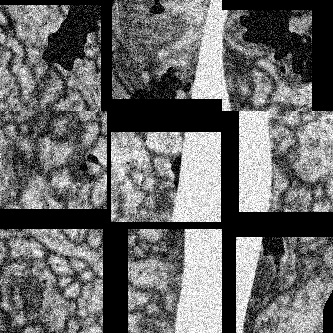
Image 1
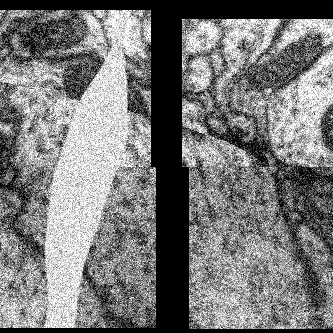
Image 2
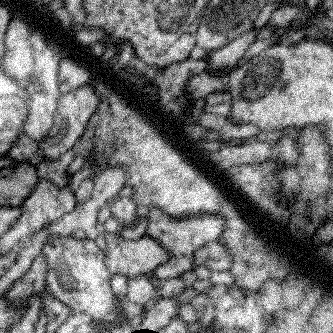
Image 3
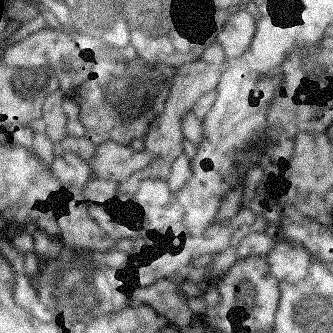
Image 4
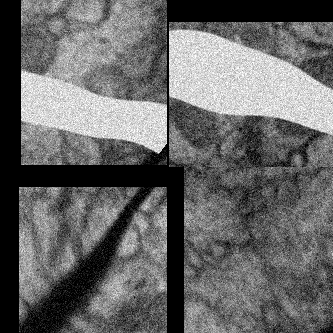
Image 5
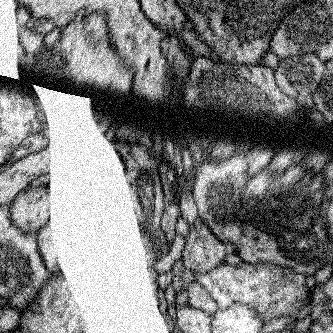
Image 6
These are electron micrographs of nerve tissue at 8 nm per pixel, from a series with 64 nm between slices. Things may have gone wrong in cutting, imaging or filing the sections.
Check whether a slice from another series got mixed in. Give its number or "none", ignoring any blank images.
2

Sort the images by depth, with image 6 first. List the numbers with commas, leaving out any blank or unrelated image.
6, 4, 1, 5, 3

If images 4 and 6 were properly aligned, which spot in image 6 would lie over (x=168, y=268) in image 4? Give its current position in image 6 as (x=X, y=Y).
(x=202, y=197)

